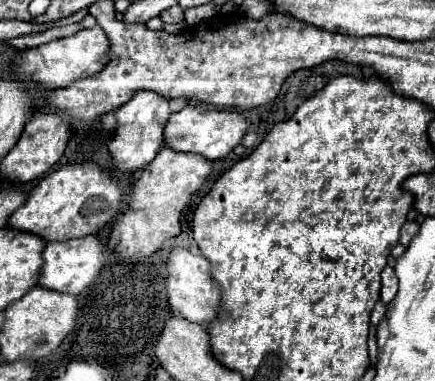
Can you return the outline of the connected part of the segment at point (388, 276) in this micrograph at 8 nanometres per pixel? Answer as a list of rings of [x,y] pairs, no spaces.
[[[386,267],[382,271],[382,291],[380,291],[380,299],[384,305],[390,303],[390,299],[394,299],[398,293],[398,277],[394,273],[392,267]]]

